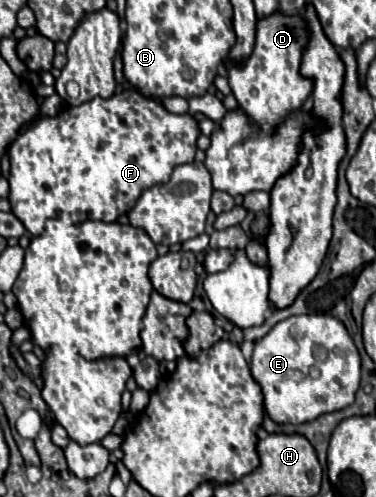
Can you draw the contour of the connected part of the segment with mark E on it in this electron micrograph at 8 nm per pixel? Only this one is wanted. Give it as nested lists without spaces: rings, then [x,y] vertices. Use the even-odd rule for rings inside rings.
[[[300,314],[278,322],[264,338],[256,340],[250,370],[262,386],[266,414],[276,424],[304,424],[322,414],[342,410],[354,402],[354,394],[360,388],[360,354],[354,340],[338,318],[324,314]]]

